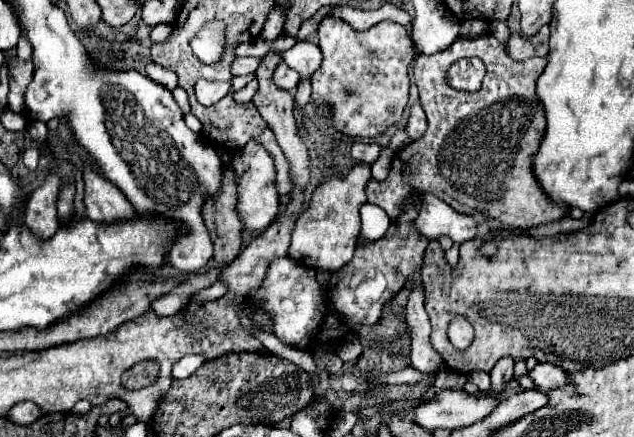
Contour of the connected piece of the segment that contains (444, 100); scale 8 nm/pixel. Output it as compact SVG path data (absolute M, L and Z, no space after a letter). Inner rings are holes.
M483 34L477 38L457 38L439 54L419 54L413 66L419 100L427 114L429 128L423 140L395 152L385 182L371 180L367 186L371 204L383 208L389 218L395 218L407 196L433 192L461 214L485 214L487 218L519 230L567 216L569 206L551 200L533 174L533 156L541 146L547 124L545 108L535 92L535 82L543 74L547 58L515 62L505 52L505 44L497 42L491 34ZM467 56L477 56L487 66L483 86L473 94L455 92L443 82L447 66Z

